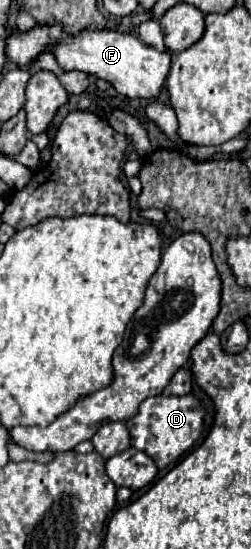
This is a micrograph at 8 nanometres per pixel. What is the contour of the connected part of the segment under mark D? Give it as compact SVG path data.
M193 394L185 396L151 396L141 402L137 414L127 420L127 428L131 434L131 446L145 452L153 458L159 470L175 466L175 462L193 448L193 444L201 438L205 426L205 408L201 400Z

